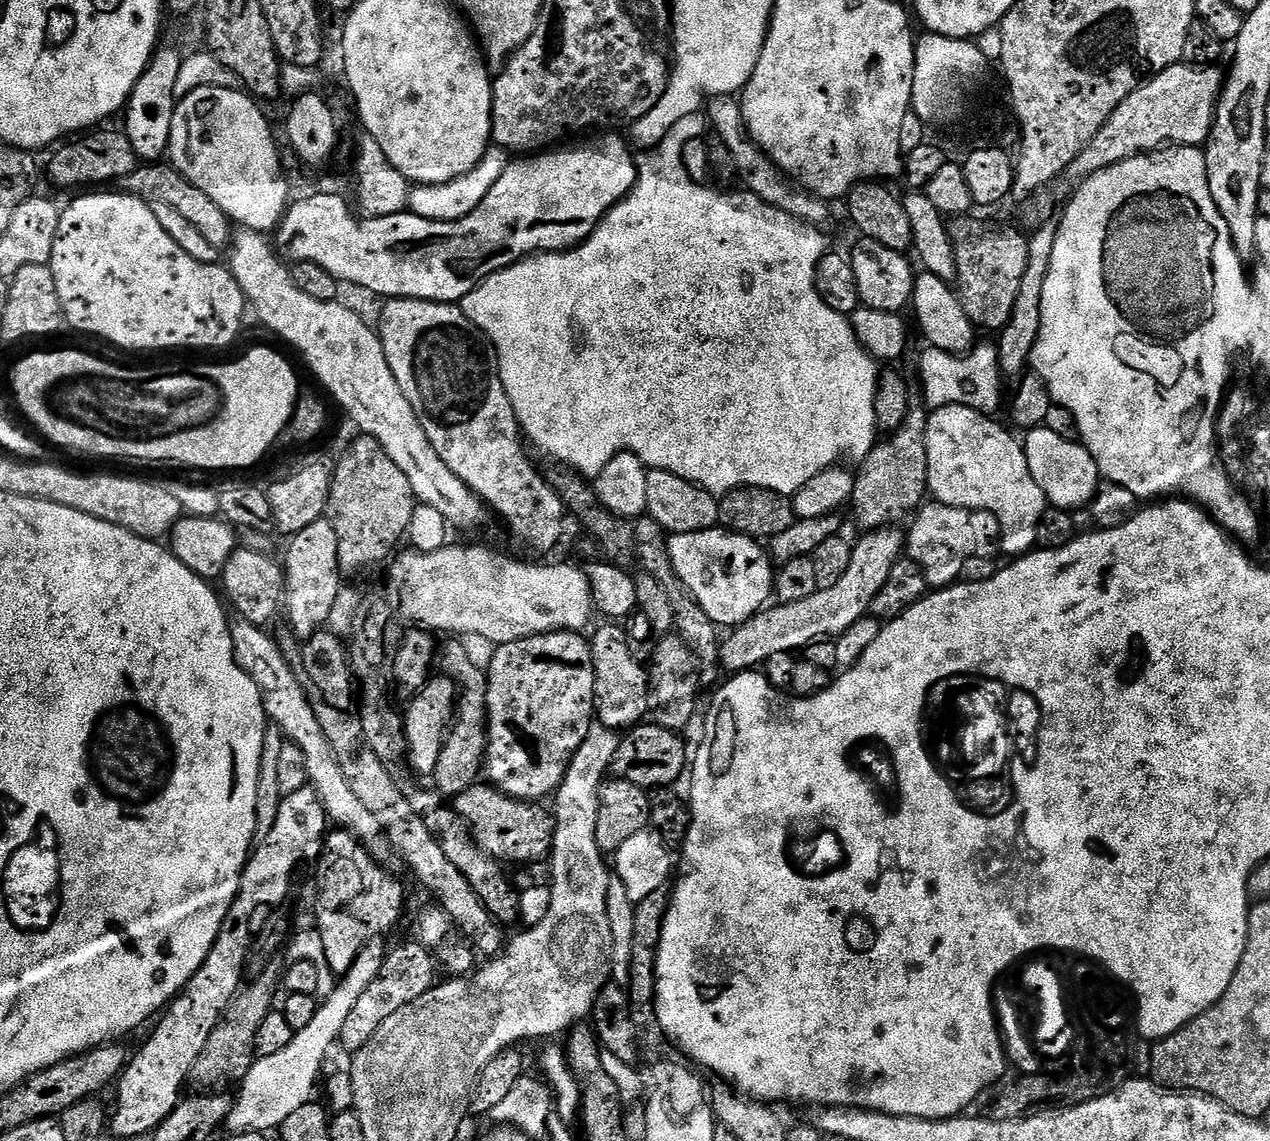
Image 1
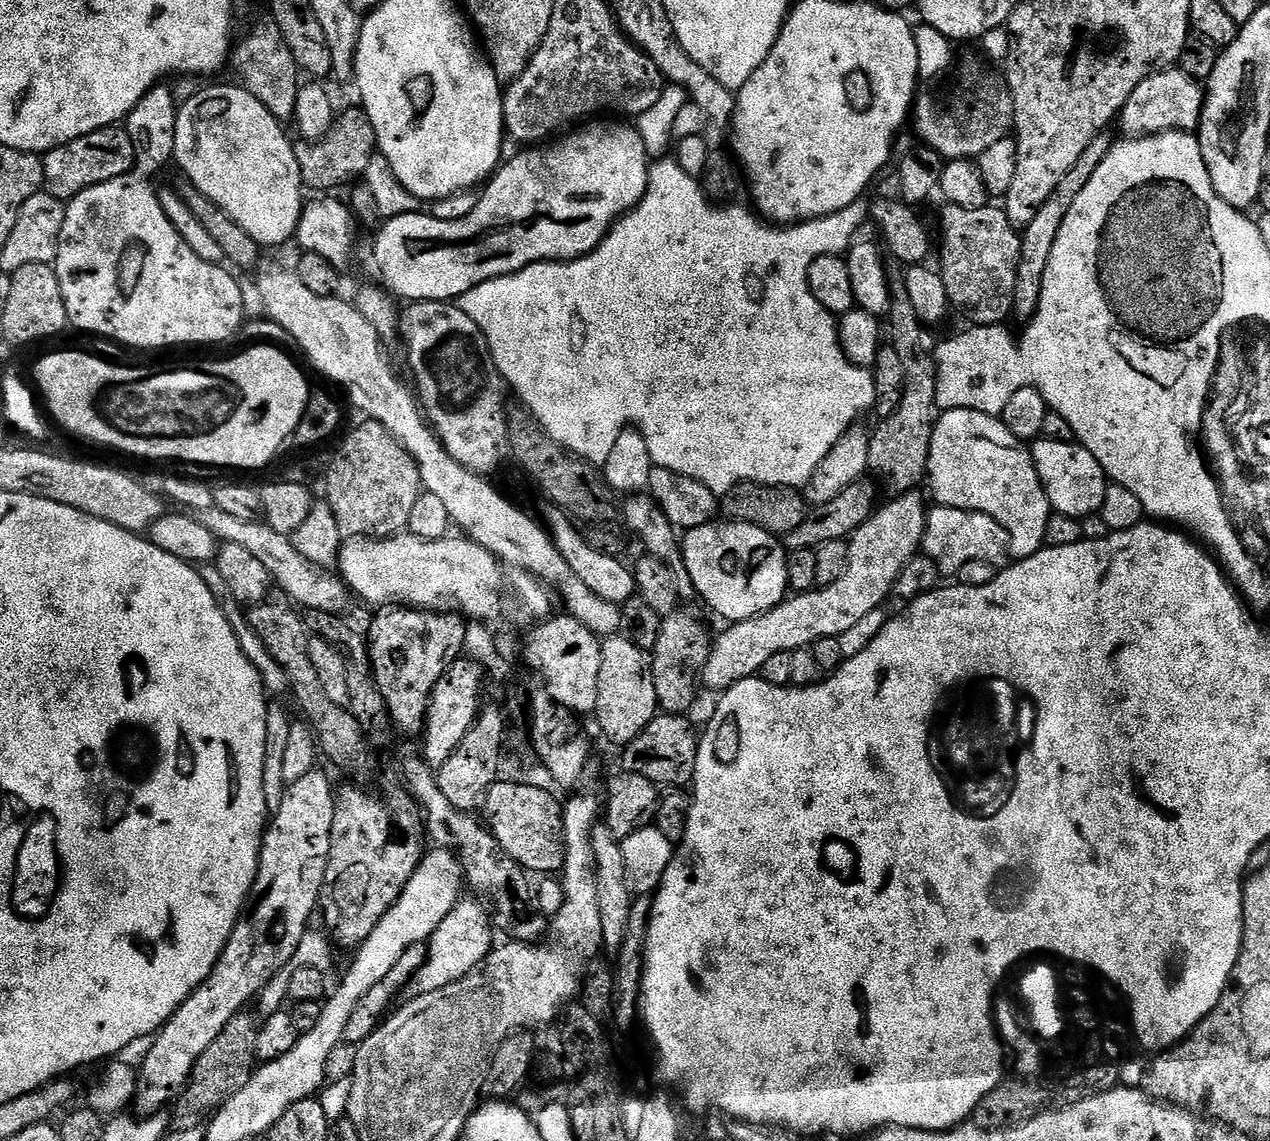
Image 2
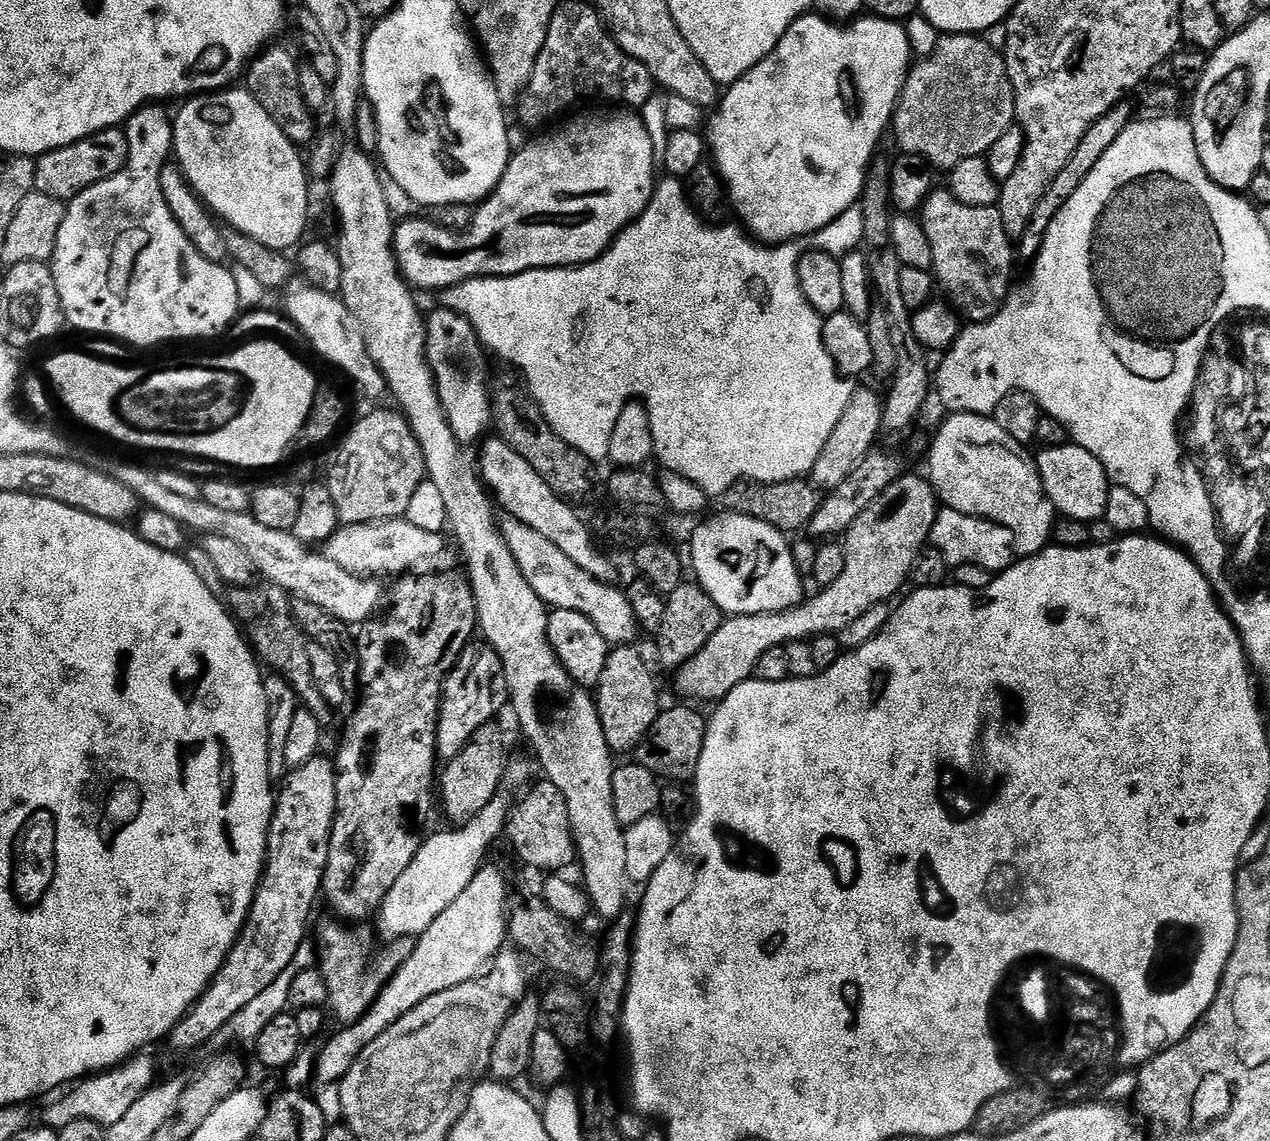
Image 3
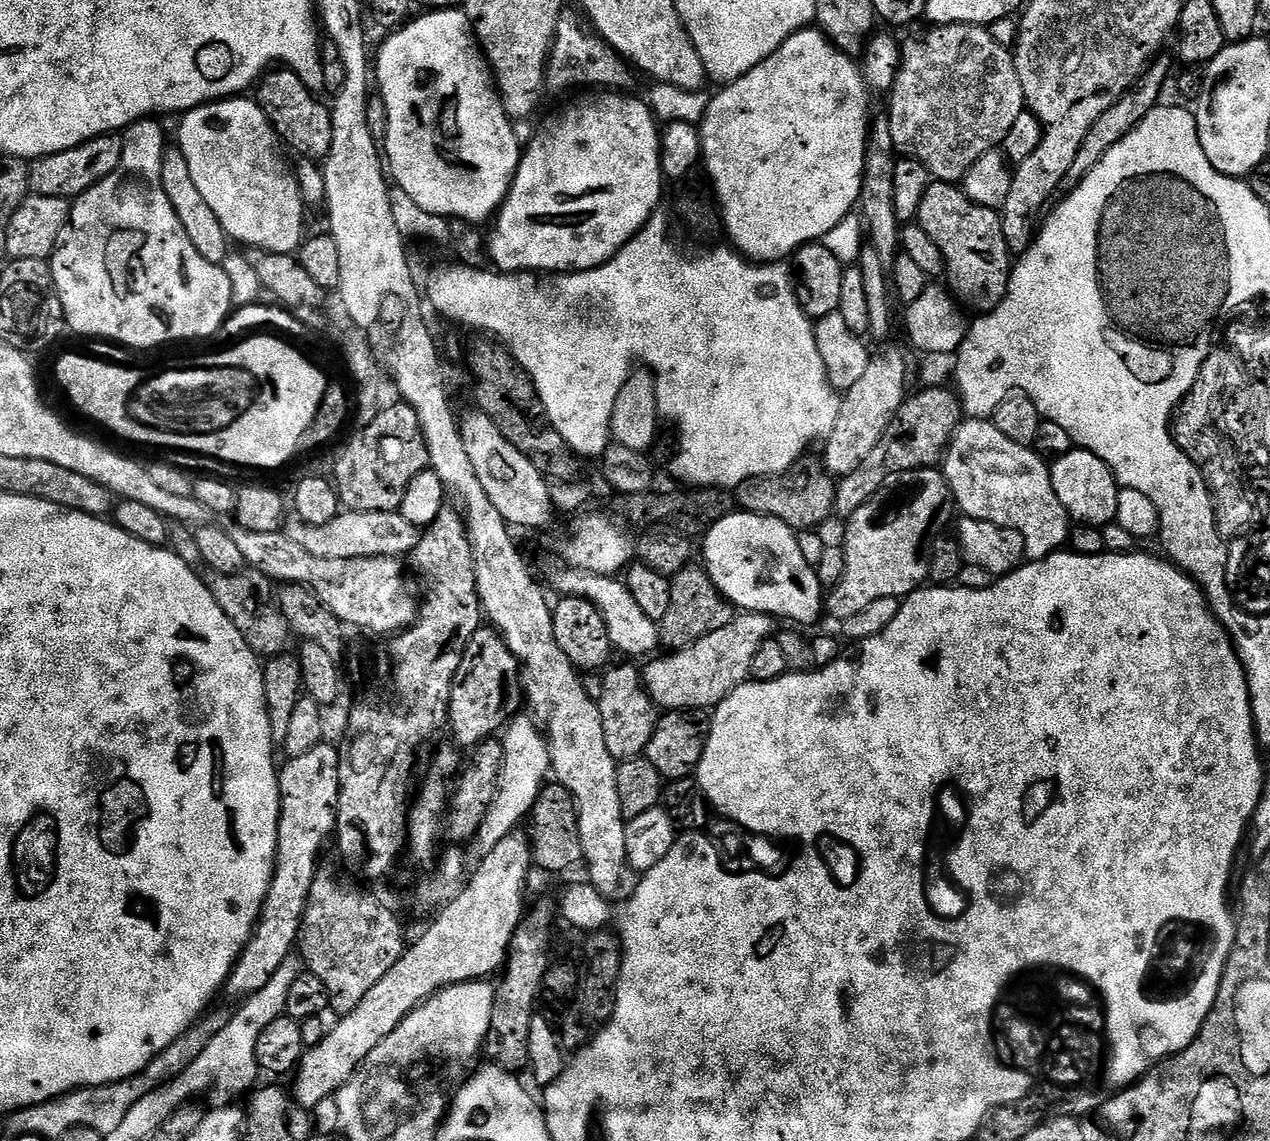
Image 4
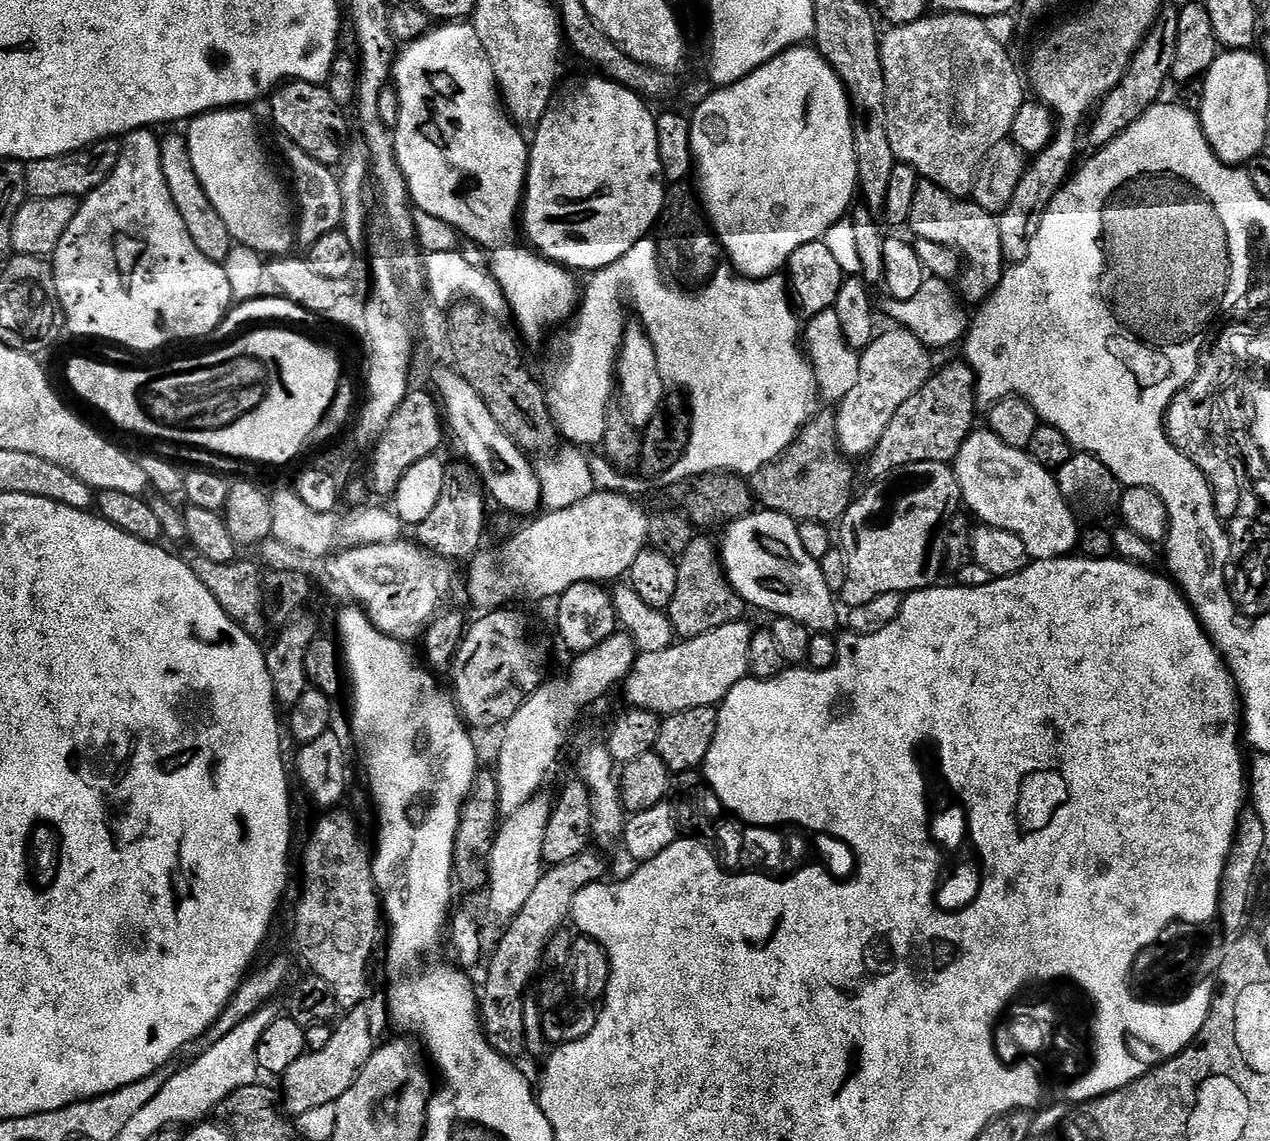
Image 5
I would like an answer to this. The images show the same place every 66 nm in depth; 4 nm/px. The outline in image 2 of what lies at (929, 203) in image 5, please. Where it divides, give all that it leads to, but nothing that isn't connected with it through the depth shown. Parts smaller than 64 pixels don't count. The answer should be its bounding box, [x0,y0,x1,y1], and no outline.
[940,203,1021,328]

